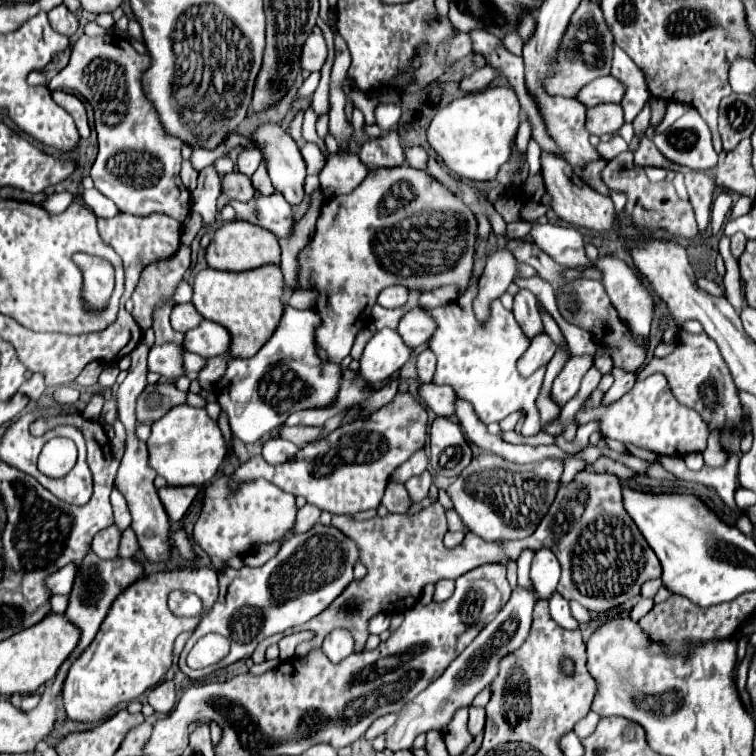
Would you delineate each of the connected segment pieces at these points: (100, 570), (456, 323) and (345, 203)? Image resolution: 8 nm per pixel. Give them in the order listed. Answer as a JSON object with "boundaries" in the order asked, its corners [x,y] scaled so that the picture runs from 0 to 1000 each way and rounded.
{"boundaries":[[[[116,729],[114,737],[101,747],[103,747],[103,758],[101,758],[98,776],[93,782],[87,816],[98,827],[103,827],[108,832],[108,843],[106,843],[106,851],[103,851],[101,861],[95,864],[95,869],[103,869],[119,853],[119,848],[127,843],[127,837],[130,837],[143,806],[153,795],[153,790],[169,774],[175,774],[188,758],[188,747],[180,747],[175,739],[159,739],[159,737],[153,737],[153,739],[132,739],[124,729]]],[[[624,374],[619,380],[619,385],[611,388],[603,398],[571,409],[571,417],[574,417],[577,427],[579,427],[574,443],[569,446],[569,462],[577,467],[577,475],[579,475],[579,488],[577,488],[579,499],[574,499],[574,507],[595,509],[611,528],[622,530],[627,536],[627,541],[630,541],[630,549],[643,562],[646,560],[661,558],[669,552],[669,545],[672,544],[685,544],[685,541],[698,544],[698,549],[704,552],[704,562],[706,562],[704,567],[706,567],[706,575],[709,575],[714,570],[714,557],[712,557],[712,544],[709,544],[706,530],[712,525],[712,517],[714,517],[714,509],[717,509],[717,501],[720,501],[720,485],[712,488],[698,501],[685,496],[683,478],[698,462],[698,456],[701,456],[698,446],[690,440],[688,430],[683,430],[683,422],[680,422],[677,411],[669,411],[661,398],[651,401],[651,417],[646,422],[646,427],[640,427],[640,430],[632,427],[630,419],[627,419],[627,411],[624,411],[627,390],[630,390],[630,374]]],[[[537,218],[487,229],[466,255],[437,261],[423,279],[415,313],[397,335],[397,382],[413,377],[423,388],[418,398],[418,409],[426,417],[426,430],[418,435],[421,459],[431,464],[442,480],[463,470],[466,454],[474,438],[484,433],[484,422],[508,380],[534,377],[542,385],[556,382],[556,388],[590,374],[616,380],[627,351],[630,303],[630,284],[606,258],[569,229]]]]}

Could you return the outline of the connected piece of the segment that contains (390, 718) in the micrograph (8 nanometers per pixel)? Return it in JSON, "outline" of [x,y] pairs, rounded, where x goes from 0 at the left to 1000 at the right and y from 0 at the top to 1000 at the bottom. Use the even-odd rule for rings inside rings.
{"outline":[[[521,943],[497,951],[497,954],[489,959],[489,964],[487,964],[487,970],[484,970],[484,978],[487,978],[487,980],[495,980],[500,972],[511,970],[511,967],[521,959],[521,954],[524,954],[524,946],[521,946]]]}

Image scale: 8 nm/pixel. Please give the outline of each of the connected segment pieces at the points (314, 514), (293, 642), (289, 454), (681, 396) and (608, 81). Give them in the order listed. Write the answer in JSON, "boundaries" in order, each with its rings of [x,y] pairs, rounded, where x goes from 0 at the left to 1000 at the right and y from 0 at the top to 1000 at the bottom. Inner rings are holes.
{"boundaries":[[[[405,665],[405,668],[394,676],[392,692],[389,692],[389,697],[386,697],[386,702],[384,702],[381,710],[392,708],[392,705],[405,705],[407,700],[413,700],[413,697],[421,692],[423,679],[426,679],[426,676],[421,676],[415,668],[407,668],[407,665]]],[[[392,835],[386,840],[378,840],[368,848],[370,856],[370,874],[381,874],[389,869],[389,858],[399,851],[399,848],[410,848],[410,843],[415,843],[413,835]]],[[[365,578],[365,581],[354,581],[354,583],[349,586],[349,591],[347,591],[347,604],[349,604],[354,612],[368,615],[368,612],[376,612],[376,610],[386,607],[386,604],[392,602],[392,597],[394,597],[394,591],[392,591],[389,586]]],[[[899,438],[899,454],[897,462],[884,470],[884,472],[862,472],[854,478],[849,491],[841,496],[841,504],[852,501],[852,491],[873,491],[884,499],[886,515],[892,525],[913,538],[921,541],[931,557],[937,560],[939,567],[952,565],[952,567],[968,567],[976,565],[981,557],[981,536],[974,520],[974,509],[968,504],[966,488],[960,478],[952,470],[950,456],[937,446],[937,443],[915,443],[907,438]]],[[[794,102],[783,110],[778,110],[767,123],[765,134],[770,134],[775,142],[786,142],[791,136],[820,136],[825,128],[825,112],[815,107],[815,102]]]]}

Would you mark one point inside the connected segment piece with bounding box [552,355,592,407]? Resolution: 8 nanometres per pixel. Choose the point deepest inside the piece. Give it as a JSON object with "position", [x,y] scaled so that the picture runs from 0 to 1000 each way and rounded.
{"position":[749,509]}

